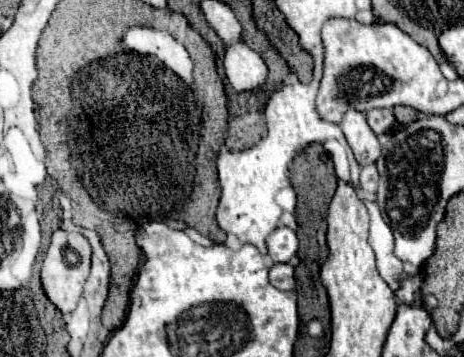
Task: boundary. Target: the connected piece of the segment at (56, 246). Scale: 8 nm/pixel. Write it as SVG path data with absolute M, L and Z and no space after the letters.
M57 229L51 235L49 249L41 267L41 287L47 299L63 313L71 313L83 291L83 283L91 267L91 249L83 249L83 259L77 265L67 265L63 259L63 247L69 247L69 233Z

